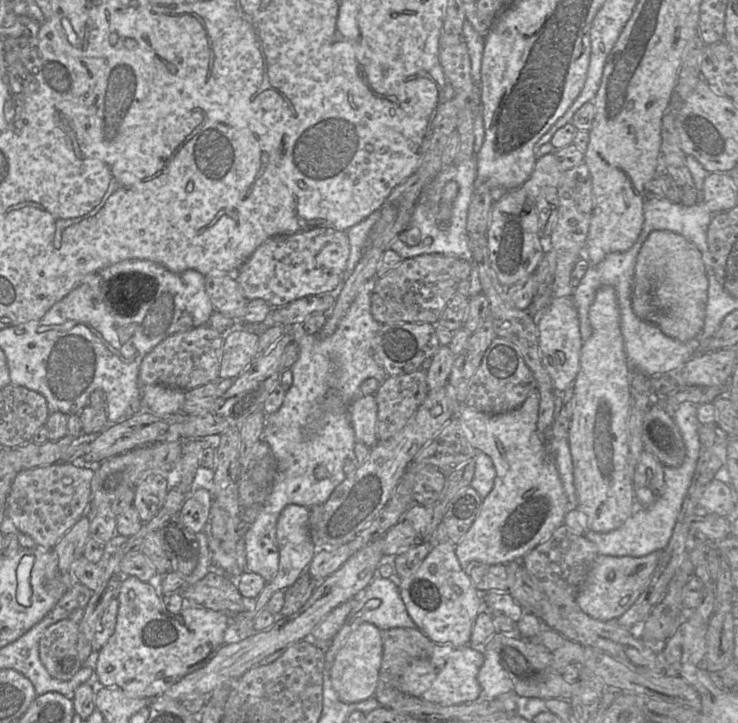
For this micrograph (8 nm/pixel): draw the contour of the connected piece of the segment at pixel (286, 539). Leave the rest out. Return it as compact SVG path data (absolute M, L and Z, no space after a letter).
M289 504L284 508L277 522L276 537L279 548L279 566L275 578L266 582L262 592L255 599L255 607L251 611L244 611L230 617L237 625L237 634L240 640L244 640L255 632L253 628L254 620L258 613L266 607L271 596L276 591L285 591L295 583L303 572L307 572L309 564L319 550L313 544L310 536L309 509L302 505Z

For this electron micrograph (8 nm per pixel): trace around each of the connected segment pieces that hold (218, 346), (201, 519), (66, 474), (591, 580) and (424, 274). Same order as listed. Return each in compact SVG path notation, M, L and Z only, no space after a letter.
M202 325L199 327L192 328L188 331L178 332L174 333L172 335L169 335L162 341L160 341L142 360L140 364L139 369L139 383L141 387L141 393L142 393L142 387L146 385L154 385L154 384L160 384L165 385L172 388L177 388L183 391L191 390L195 387L204 385L208 382L217 382L220 378L220 367L222 362L222 355L223 355L223 344L224 344L224 338L226 334L221 334L218 331L214 330L213 328L209 327L208 325Z
M204 488L194 489L184 501L180 510L184 525L195 534L205 530L212 507L211 492Z
M57 462L23 469L16 474L7 498L7 516L19 531L29 535L36 545L52 549L66 532L86 514L91 500L91 481L96 465Z
M661 551L642 557L597 556L576 595L580 610L598 621L614 621L622 616L647 588L657 567Z
M441 254L420 255L403 259L386 275L376 280L371 297L371 314L380 324L435 324L449 300L455 295L457 258Z

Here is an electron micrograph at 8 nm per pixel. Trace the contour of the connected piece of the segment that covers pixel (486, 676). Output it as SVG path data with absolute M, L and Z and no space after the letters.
M486 649L483 655L484 663L477 675L481 699L494 700L511 694L513 683L500 665L497 653L492 649Z

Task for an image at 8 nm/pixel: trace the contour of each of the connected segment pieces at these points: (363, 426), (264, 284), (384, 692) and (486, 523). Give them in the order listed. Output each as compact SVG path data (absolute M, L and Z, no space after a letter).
M374 395L360 396L349 405L349 415L357 442L370 449L378 443L376 434L377 401Z
M315 227L268 240L234 275L248 300L262 299L273 308L279 308L303 297L338 291L345 280L349 255L346 232Z
M391 628L381 631L383 650L382 662L379 671L378 685L375 698L382 707L388 707L398 695L405 695L399 691L399 679L404 669L417 659L428 659L433 653L434 646L423 632L416 628Z
M535 389L521 406L506 413L487 414L463 405L459 413L454 416L461 422L469 444L492 460L496 473L493 488L482 499L474 522L460 542L455 545L455 554L464 571L472 562L506 565L512 561L520 561L562 524L564 515L570 508L554 458L550 458L546 452L543 437L536 430L538 394L538 390Z

